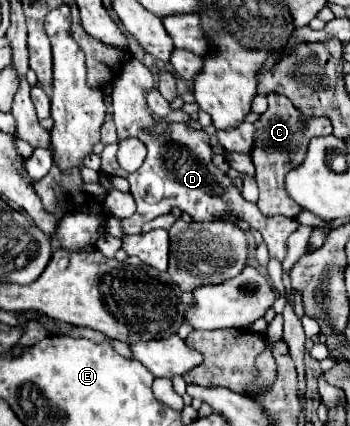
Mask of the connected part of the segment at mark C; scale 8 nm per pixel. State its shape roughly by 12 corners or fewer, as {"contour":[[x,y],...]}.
{"contour":[[283,94],[255,126],[251,160],[263,214],[301,210],[283,186],[331,120],[305,118]]}

